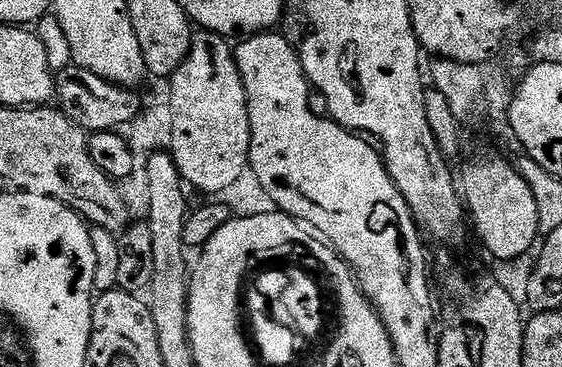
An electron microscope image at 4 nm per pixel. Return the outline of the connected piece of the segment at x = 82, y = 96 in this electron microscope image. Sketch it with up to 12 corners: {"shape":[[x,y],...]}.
{"shape":[[74,63],[54,74],[58,108],[88,134],[122,130],[145,103]]}

